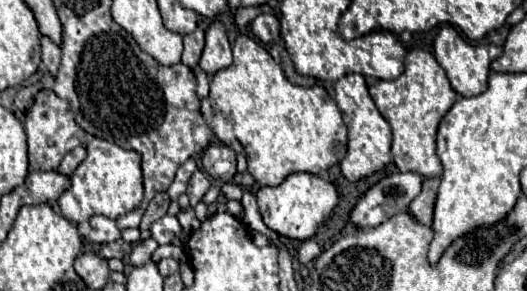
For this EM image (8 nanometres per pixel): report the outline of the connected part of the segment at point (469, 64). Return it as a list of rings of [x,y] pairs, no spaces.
[[[444,25],[438,31],[438,37],[434,41],[434,57],[446,71],[446,77],[452,85],[452,89],[462,95],[462,97],[472,97],[482,91],[486,91],[488,85],[488,73],[490,73],[490,63],[502,54],[500,47],[490,45],[471,45],[462,39],[462,35],[452,27]]]

